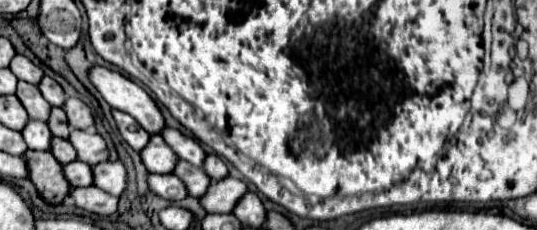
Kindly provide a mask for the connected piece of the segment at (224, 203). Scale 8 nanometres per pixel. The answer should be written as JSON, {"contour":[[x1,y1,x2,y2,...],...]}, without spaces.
{"contour":[[223,178,211,182,207,192,199,198,201,208,207,214,227,214,233,210,233,204,247,192,247,184,235,178]]}

